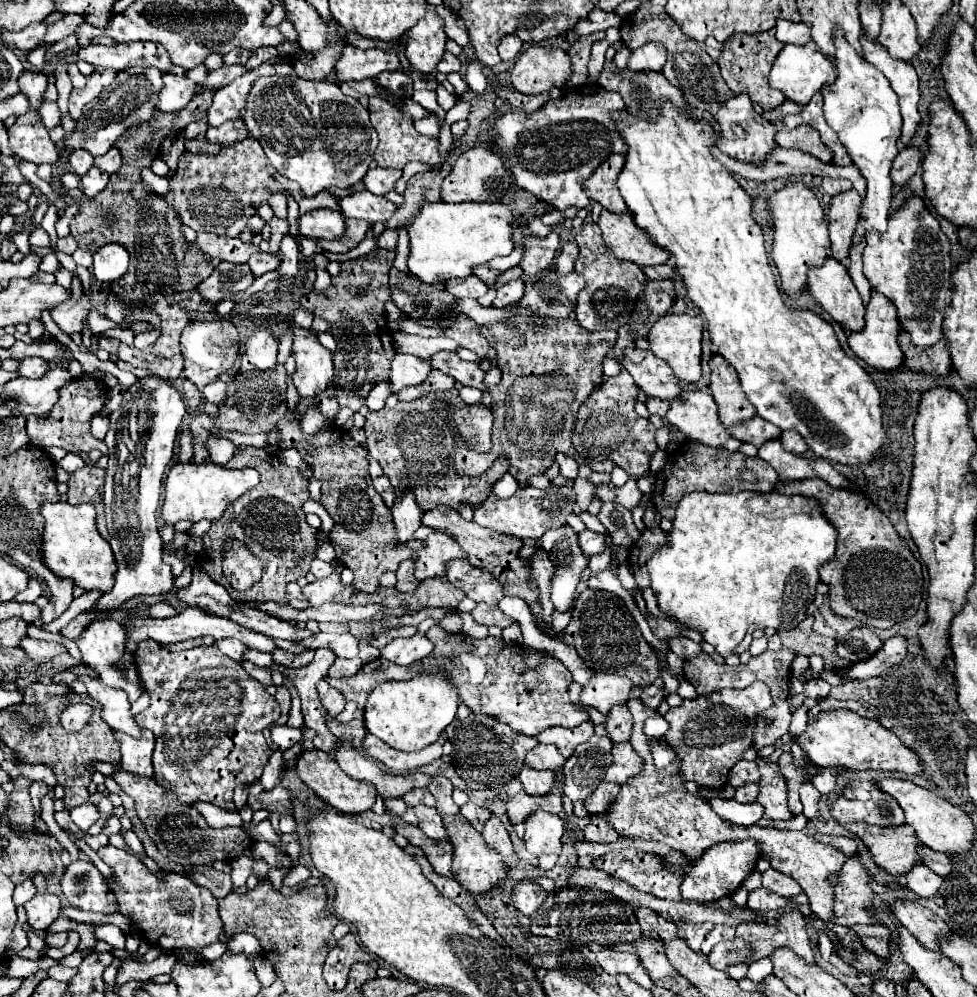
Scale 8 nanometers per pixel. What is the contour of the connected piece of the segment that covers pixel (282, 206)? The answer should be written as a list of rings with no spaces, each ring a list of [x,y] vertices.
[[[272,195],[272,197],[270,197],[270,205],[272,205],[276,217],[286,219],[286,213],[288,213],[288,201],[286,201],[284,195]]]

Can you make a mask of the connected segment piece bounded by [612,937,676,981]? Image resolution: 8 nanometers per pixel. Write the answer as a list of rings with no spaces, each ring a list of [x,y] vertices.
[[[636,939],[634,943],[622,943],[622,945],[614,945],[614,951],[626,951],[626,953],[634,953],[640,963],[644,965],[644,969],[648,971],[650,979],[656,981],[660,977],[666,975],[676,975],[674,967],[670,967],[670,963],[666,963],[666,953],[662,943],[656,943],[654,939]]]

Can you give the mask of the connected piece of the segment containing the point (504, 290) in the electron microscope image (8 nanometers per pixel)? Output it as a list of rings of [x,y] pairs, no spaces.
[[[514,279],[510,283],[506,283],[504,287],[498,289],[498,295],[492,303],[492,307],[510,307],[516,305],[524,295],[524,281],[522,279]]]

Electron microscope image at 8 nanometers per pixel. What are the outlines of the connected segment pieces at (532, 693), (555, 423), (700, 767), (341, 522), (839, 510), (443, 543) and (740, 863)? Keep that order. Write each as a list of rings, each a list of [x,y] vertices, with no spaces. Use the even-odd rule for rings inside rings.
[[[432,627],[432,643],[434,651],[422,661],[416,661],[408,667],[398,667],[396,663],[390,663],[386,659],[376,659],[366,663],[358,675],[350,679],[330,679],[326,681],[336,687],[346,701],[356,701],[358,709],[362,711],[366,705],[366,699],[376,683],[384,683],[390,679],[412,679],[418,673],[436,673],[440,671],[446,675],[456,693],[458,699],[472,711],[480,715],[494,717],[500,723],[510,725],[514,731],[524,735],[538,735],[538,731],[544,731],[546,727],[576,727],[584,721],[588,721],[588,713],[568,699],[568,683],[572,683],[570,671],[558,661],[558,659],[542,659],[536,669],[528,669],[524,665],[524,657],[532,655],[534,649],[526,649],[524,645],[508,645],[502,637],[486,637],[486,639],[472,639],[464,633],[446,633],[442,627]]]
[[[508,319],[506,323],[518,323],[518,327],[524,327],[526,335],[530,335],[528,345],[522,347],[522,351],[512,349],[512,347],[502,347],[498,345],[498,369],[502,371],[502,379],[496,387],[490,389],[492,395],[492,415],[494,415],[494,429],[492,429],[492,451],[482,455],[476,453],[472,449],[468,449],[468,445],[464,445],[464,441],[458,439],[456,445],[456,471],[462,475],[480,475],[484,473],[494,459],[506,457],[508,459],[508,471],[512,477],[516,477],[520,481],[520,487],[526,487],[526,481],[532,475],[542,475],[546,471],[548,465],[552,465],[554,455],[556,453],[566,453],[566,455],[578,455],[570,443],[572,437],[572,425],[578,413],[578,407],[586,401],[586,397],[602,385],[604,381],[604,373],[602,373],[602,361],[606,357],[606,351],[610,351],[610,347],[614,347],[614,339],[606,341],[600,339],[588,331],[582,331],[582,327],[578,327],[578,323],[574,319],[564,319],[560,323],[550,323],[546,321],[542,323],[534,323],[532,319]],[[586,343],[594,343],[594,347],[590,347],[590,351],[582,351],[582,347],[586,347]]]
[[[752,683],[742,691],[726,689],[714,695],[700,695],[694,701],[674,707],[666,713],[670,729],[666,731],[666,743],[676,751],[680,761],[678,775],[694,781],[700,787],[724,787],[730,769],[742,759],[742,753],[752,747],[754,719],[758,711],[770,707],[770,689],[766,683]]]
[[[284,417],[278,425],[280,425],[280,433],[282,433],[282,439],[280,439],[280,447],[282,449],[298,449],[304,457],[304,461],[312,467],[314,471],[314,477],[322,483],[322,507],[330,513],[330,517],[334,519],[334,529],[328,533],[328,539],[330,543],[334,545],[336,549],[336,561],[342,563],[344,567],[352,569],[354,573],[354,587],[358,591],[364,591],[364,593],[374,593],[378,591],[380,587],[380,577],[384,571],[396,571],[398,565],[404,561],[404,559],[410,559],[412,557],[412,549],[408,547],[398,547],[394,545],[394,523],[392,523],[392,515],[390,515],[390,509],[386,507],[386,503],[382,501],[382,497],[378,495],[378,491],[374,491],[372,487],[372,479],[370,479],[370,473],[368,473],[368,461],[366,461],[366,447],[356,443],[348,431],[340,431],[340,429],[332,429],[332,431],[324,431],[316,437],[302,437],[300,433],[300,427],[298,427],[300,419],[290,419],[290,417]]]
[[[804,479],[790,481],[784,485],[784,493],[800,493],[804,497],[812,497],[820,503],[822,513],[838,531],[838,551],[836,555],[820,567],[820,581],[830,587],[830,607],[840,617],[850,617],[860,623],[866,623],[870,629],[890,629],[910,617],[916,615],[918,605],[922,601],[922,571],[918,561],[914,559],[906,541],[896,533],[888,517],[864,495],[848,489],[832,489],[822,479]]]
[[[432,533],[426,539],[426,547],[418,551],[416,579],[424,581],[430,577],[446,575],[446,563],[452,559],[468,559],[466,551],[446,533]]]
[[[742,841],[742,843],[718,843],[718,847],[710,847],[702,859],[692,863],[690,875],[682,881],[680,893],[684,901],[698,903],[718,903],[724,897],[730,897],[742,881],[756,869],[758,863],[758,843]]]

